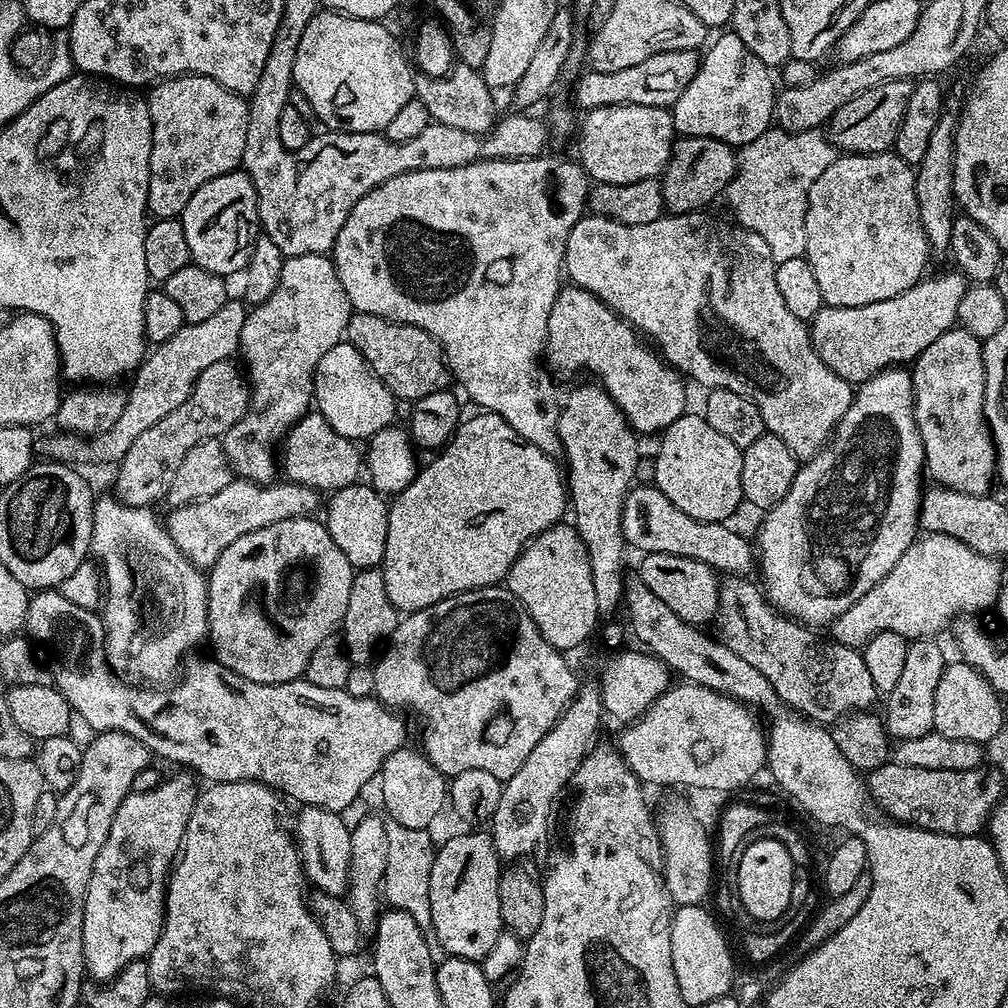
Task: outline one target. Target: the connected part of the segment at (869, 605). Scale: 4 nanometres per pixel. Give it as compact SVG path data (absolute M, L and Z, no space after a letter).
M929 533L923 538L914 540L890 574L833 621L833 639L857 650L880 632L902 634L910 642L931 639L960 617L995 607L1004 583L1003 563L997 557L979 555L949 535Z

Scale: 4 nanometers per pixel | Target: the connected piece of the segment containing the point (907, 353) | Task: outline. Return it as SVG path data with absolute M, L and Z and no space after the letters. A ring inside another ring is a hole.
M959 270L951 271L921 278L910 290L902 290L902 294L894 294L894 298L883 302L870 302L870 306L821 308L810 321L812 345L818 358L853 386L863 384L885 368L915 361L930 342L957 327L958 306L970 281Z

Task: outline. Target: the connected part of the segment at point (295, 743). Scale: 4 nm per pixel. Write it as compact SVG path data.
M40 590L29 599L26 632L37 645L43 646L46 652L46 647L48 647L49 653L47 652L47 655L50 657L51 683L66 698L66 702L72 707L73 713L79 719L81 716L92 727L91 731L93 733L121 732L122 734L130 734L130 738L138 738L138 742L146 745L148 751L155 754L159 759L161 756L164 760L173 760L174 763L180 764L176 766L184 770L191 770L197 777L203 778L205 776L205 781L208 782L225 784L226 782L238 782L239 780L256 780L260 784L266 784L269 788L276 789L281 797L287 798L289 796L290 799L297 800L297 805L318 806L331 812L343 813L356 804L354 802L359 798L360 791L371 780L373 783L379 777L380 767L386 762L386 758L390 758L390 754L394 754L394 750L405 747L409 743L408 728L404 725L403 718L400 717L403 715L399 711L389 708L387 704L380 703L379 700L372 696L354 698L342 688L338 690L322 690L322 686L314 686L310 681L303 678L282 682L281 684L250 682L246 678L234 674L214 658L208 658L208 660L189 659L182 668L184 681L181 684L173 683L171 686L164 687L135 686L127 679L118 678L117 673L113 672L112 667L108 664L108 655L104 649L104 624L101 617L95 611L82 606L74 606L74 602L70 602L70 598L66 598L63 591L60 590Z

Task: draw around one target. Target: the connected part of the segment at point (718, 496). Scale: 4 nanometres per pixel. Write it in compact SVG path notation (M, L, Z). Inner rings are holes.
M685 414L677 418L670 427L665 428L660 436L660 449L655 459L658 461L656 469L655 487L659 488L682 514L690 514L690 518L695 520L714 520L717 522L727 521L727 516L732 516L736 512L736 507L744 500L742 490L742 458L743 451L730 438L723 434L718 434L710 422L704 420L703 415Z

